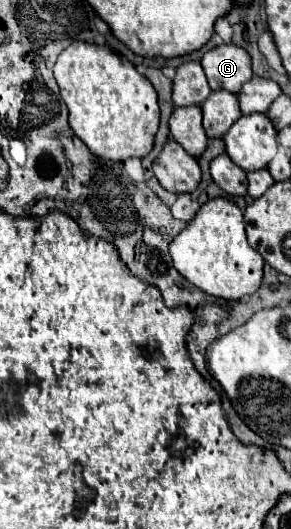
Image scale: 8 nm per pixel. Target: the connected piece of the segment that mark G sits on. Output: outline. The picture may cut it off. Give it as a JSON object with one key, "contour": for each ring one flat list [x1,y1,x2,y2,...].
{"contour":[[221,44,209,50,203,56,201,66,211,90,229,90,231,94,239,94,241,86,253,78,249,54,233,44]]}

